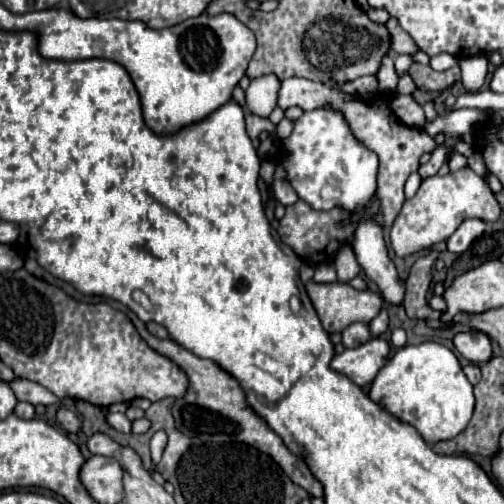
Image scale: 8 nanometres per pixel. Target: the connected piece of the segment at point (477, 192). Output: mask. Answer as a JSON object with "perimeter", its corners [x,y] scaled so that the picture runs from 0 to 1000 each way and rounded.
{"perimeter":[[[925,329],[901,345],[853,349],[837,357],[837,369],[825,381],[825,389],[802,401],[794,429],[778,444],[774,456],[778,496],[786,500],[786,508],[806,512],[813,504],[837,500],[841,492],[857,492],[861,484],[889,476],[897,460],[913,448],[913,440],[937,429],[956,433],[964,440],[980,440],[992,429],[992,409],[976,377],[937,333]]]}

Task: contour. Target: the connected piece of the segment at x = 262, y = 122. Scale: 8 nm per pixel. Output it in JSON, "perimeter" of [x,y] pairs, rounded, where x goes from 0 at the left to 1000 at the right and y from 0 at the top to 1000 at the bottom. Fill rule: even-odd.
{"perimeter":[[[488,218],[488,258],[492,258],[496,274],[512,274],[512,266],[520,258],[532,258],[536,266],[544,266],[548,250],[532,234],[516,234],[516,230],[508,230],[508,226],[500,226],[500,222]]]}

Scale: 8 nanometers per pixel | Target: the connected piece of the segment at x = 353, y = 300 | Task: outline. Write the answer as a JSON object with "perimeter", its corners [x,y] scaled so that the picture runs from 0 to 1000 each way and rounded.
{"perimeter":[[[683,560],[607,563],[611,587],[647,659],[679,659],[698,639],[734,639],[758,611],[758,591],[734,575],[706,575]]]}

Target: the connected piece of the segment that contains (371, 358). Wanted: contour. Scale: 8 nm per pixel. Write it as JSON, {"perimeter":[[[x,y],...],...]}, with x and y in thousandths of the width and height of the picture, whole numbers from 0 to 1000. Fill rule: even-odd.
{"perimeter":[[[738,671],[726,683],[683,694],[659,714],[659,734],[690,746],[702,762],[726,766],[742,754],[746,738],[770,718],[774,683],[762,671]]]}

